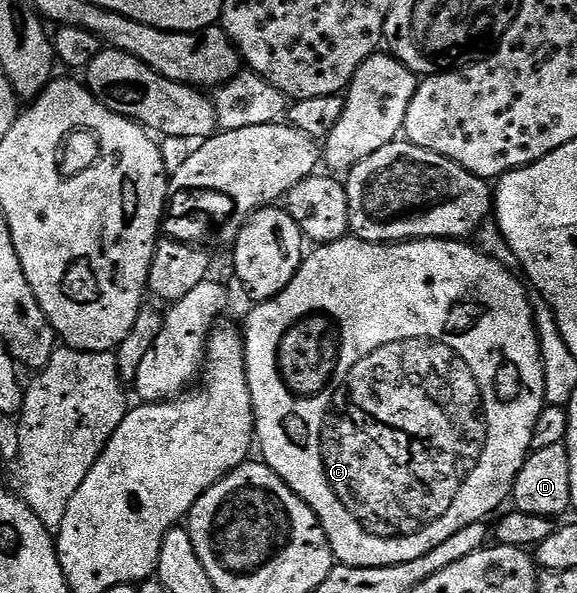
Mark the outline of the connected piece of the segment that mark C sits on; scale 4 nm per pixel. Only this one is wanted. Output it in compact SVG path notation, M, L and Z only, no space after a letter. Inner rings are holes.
M346 238L346 239L343 239L343 240L340 240L340 241L339 241L339 242L335 242L335 243L334 243L334 244L322 244L322 245L320 245L320 246L317 246L317 247L314 247L314 248L313 248L313 249L312 249L312 250L313 250L313 251L314 251L314 252L313 252L313 253L311 253L311 251L310 251L310 252L309 252L309 253L308 253L308 255L306 255L306 256L305 256L305 257L304 257L304 260L303 260L303 261L302 261L302 263L301 263L301 268L300 268L300 269L299 269L299 270L298 270L298 272L297 272L297 273L296 273L296 274L295 274L295 276L294 276L294 278L293 278L293 280L292 280L292 282L290 282L290 284L289 284L289 285L287 285L287 287L286 287L286 288L285 288L285 289L284 289L284 290L282 290L282 292L281 292L281 293L279 293L279 294L278 294L278 295L277 295L277 296L276 296L276 297L274 297L274 298L273 298L273 299L271 299L271 300L268 300L268 301L266 301L266 302L265 302L265 303L254 303L254 304L253 304L253 305L252 305L252 307L251 307L251 308L253 308L253 309L251 309L251 310L250 310L250 312L249 312L249 313L247 313L247 314L246 314L246 316L245 316L245 324L244 324L244 323L243 323L243 335L244 335L244 338L245 338L245 369L246 369L246 370L247 370L247 386L248 386L248 387L249 387L249 393L250 393L250 394L251 394L251 402L252 402L252 403L253 403L253 426L254 426L254 429L255 429L255 440L256 440L256 443L257 443L257 444L258 444L258 445L259 445L259 452L260 452L260 448L261 448L261 452L262 452L262 454L263 454L263 455L265 455L265 456L262 456L262 457L263 457L263 460L264 460L264 463L266 463L266 464L268 464L268 466L269 466L269 468L270 468L270 469L271 469L271 470L272 470L272 472L273 472L273 473L274 473L274 474L275 474L275 475L276 475L276 476L278 476L278 478L280 478L280 479L281 479L281 480L282 480L282 482L283 482L283 483L285 483L285 484L286 484L286 486L288 486L288 487L289 487L289 488L290 488L290 489L291 489L291 490L292 490L292 492L294 492L294 494L296 494L296 496L298 496L298 498L299 498L299 499L300 499L300 500L301 500L301 501L303 501L303 502L304 502L304 504L306 504L306 505L307 505L307 507L309 507L309 508L310 508L310 509L311 509L311 511L313 511L313 512L314 512L314 513L315 513L315 514L316 514L316 515L317 515L317 520L318 520L318 521L319 521L319 523L321 523L321 529L323 529L323 531L324 531L324 532L325 532L325 537L326 537L326 538L327 538L327 539L328 539L328 540L329 540L329 545L330 545L330 546L331 546L331 550L332 550L332 551L333 551L333 559L334 559L334 561L336 561L336 563L337 563L337 564L338 564L338 565L341 565L341 566L344 566L344 567L347 567L347 568L386 568L386 567L387 567L387 566L395 566L395 565L396 565L396 564L402 564L402 563L403 563L403 562L411 562L411 561L412 561L412 560L414 560L414 559L415 559L415 558L423 558L423 557L424 557L424 556L426 556L426 554L427 554L427 553L428 553L428 552L430 552L430 551L431 551L431 550L435 550L435 546L439 546L439 545L440 545L440 544L442 544L442 543L443 543L443 542L447 542L447 538L451 538L451 534L459 534L459 530L463 530L463 526L471 526L471 525L472 525L472 524L480 524L480 523L482 523L482 521L484 521L484 520L485 520L485 519L486 519L486 518L489 518L489 517L485 517L485 516L489 516L489 515L491 515L491 514L492 514L492 512L493 512L493 511L495 511L495 510L496 510L496 508L497 508L497 507L499 507L499 506L500 506L500 504L501 504L501 503L503 503L503 502L504 502L504 500L505 500L505 503L506 503L506 501L508 501L508 500L509 500L509 499L510 499L510 496L511 496L511 493L512 493L512 490L513 490L513 483L514 483L514 482L515 482L515 478L516 478L516 477L517 477L517 475L518 475L518 474L519 474L519 470L520 470L520 469L521 469L521 467L523 467L523 466L524 466L524 465L525 465L525 459L527 459L527 458L528 458L528 456L529 456L529 453L530 453L530 451L531 451L531 449L532 449L532 446L533 446L533 431L534 431L534 430L535 430L535 422L536 422L536 421L537 421L537 419L538 419L538 418L539 418L539 414L540 414L540 413L541 413L541 411L542 411L542 410L544 410L544 409L545 409L545 407L546 407L546 406L547 406L547 405L546 405L546 402L545 402L545 383L544 383L544 382L543 382L543 362L542 362L542 361L541 361L541 341L540 341L540 340L538 340L538 338L537 338L537 327L536 327L536 326L535 326L535 325L534 325L534 324L533 324L533 306L532 306L532 303L531 303L531 296L530 296L530 293L529 293L529 292L528 292L528 291L527 291L527 288L526 288L526 285L525 285L525 284L524 284L524 283L522 283L522 281L521 281L521 280L520 280L520 279L518 279L518 280L519 280L519 281L517 281L517 280L516 280L516 278L515 278L515 277L513 277L513 275L514 275L514 273L513 273L513 272L512 272L512 271L510 271L510 269L507 269L507 268L505 268L505 267L503 267L503 266L502 266L502 264L500 264L500 263L499 263L499 262L495 262L495 261L494 261L494 260L493 260L493 259L492 259L492 258L491 258L491 257L490 257L490 256L488 256L488 255L487 255L487 254L483 254L483 253L482 253L482 252L481 252L481 250L480 250L480 248L478 248L478 247L476 247L476 246L474 246L474 245L473 245L473 244L472 244L472 243L469 243L469 242L466 242L466 241L465 241L465 240L407 240L407 241L404 241L404 242L402 242L402 243L400 243L400 244L372 244L372 243L371 243L371 242L367 242L367 241L366 241L366 240L358 240L358 239L356 239L356 238Z

